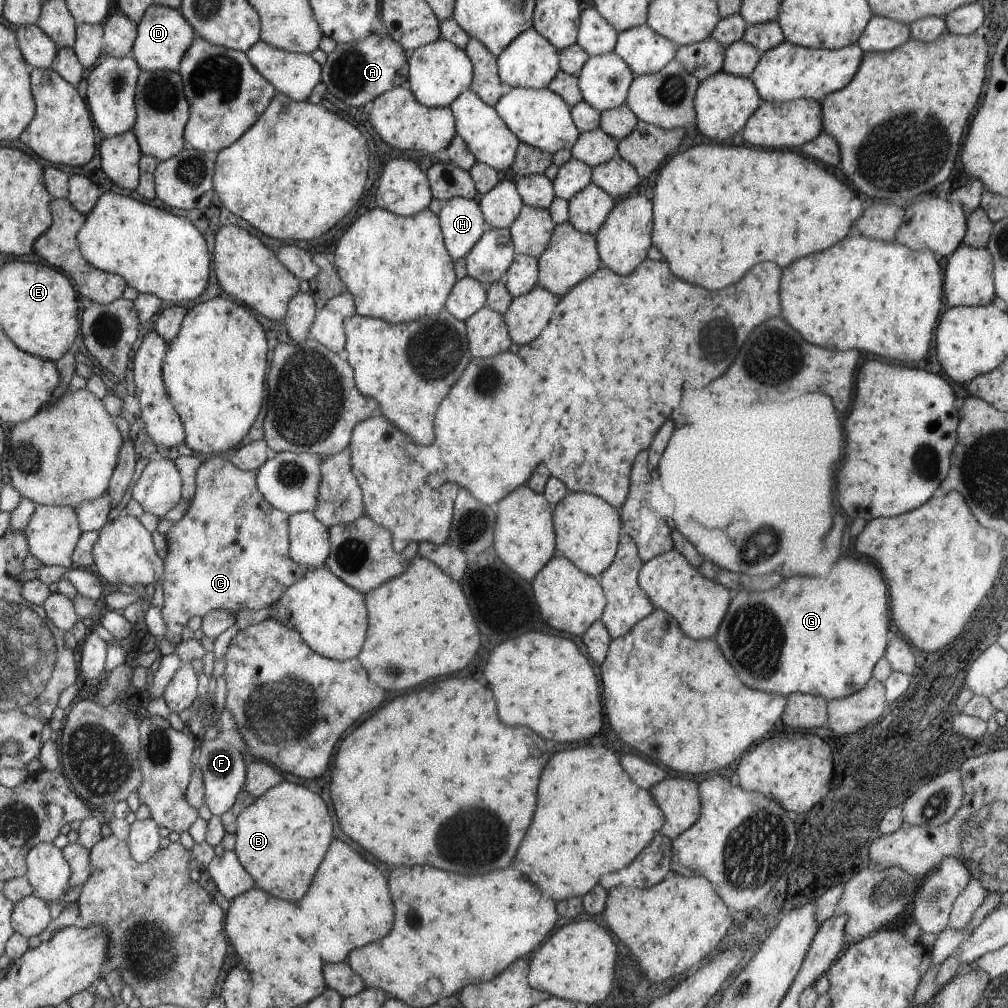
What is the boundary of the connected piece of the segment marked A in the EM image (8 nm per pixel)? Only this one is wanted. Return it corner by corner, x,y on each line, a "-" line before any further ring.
373,33
367,37
361,38
357,41
352,41
344,44
337,44
333,52
327,54
327,60
323,66
323,79
327,86
327,92
330,92
332,96
340,98
342,102
346,102
348,106
354,106
354,108
360,108
367,102
373,101
380,95
389,91
391,88
404,86
406,78
408,76
408,63
406,60
406,52
404,52
403,46
393,39
390,35
380,36
380,34

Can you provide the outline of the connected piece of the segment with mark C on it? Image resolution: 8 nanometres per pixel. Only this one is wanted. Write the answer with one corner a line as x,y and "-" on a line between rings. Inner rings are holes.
216,456
202,463
202,466
196,471
195,481
195,493
189,500
190,506
188,506
186,514
180,520
176,520
172,529
165,534
168,540
169,554
165,559
165,579
162,582
165,603
161,609
165,625
168,628
168,633
164,637
175,645
183,640
181,634
184,625
188,624
192,616
203,617
207,612
213,610
227,610
236,615
241,614
244,610
258,610
265,606
270,608
284,596
287,588
290,588
292,583
303,579
304,575
310,570
307,566
298,564
292,560
290,555
290,515
281,509
277,509
263,497
263,493
259,491
256,471
240,470
231,461

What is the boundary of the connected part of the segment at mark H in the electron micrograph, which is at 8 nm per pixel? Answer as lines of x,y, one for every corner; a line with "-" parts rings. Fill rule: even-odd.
451,198
438,216
446,250
453,260
464,258
490,228
474,199

